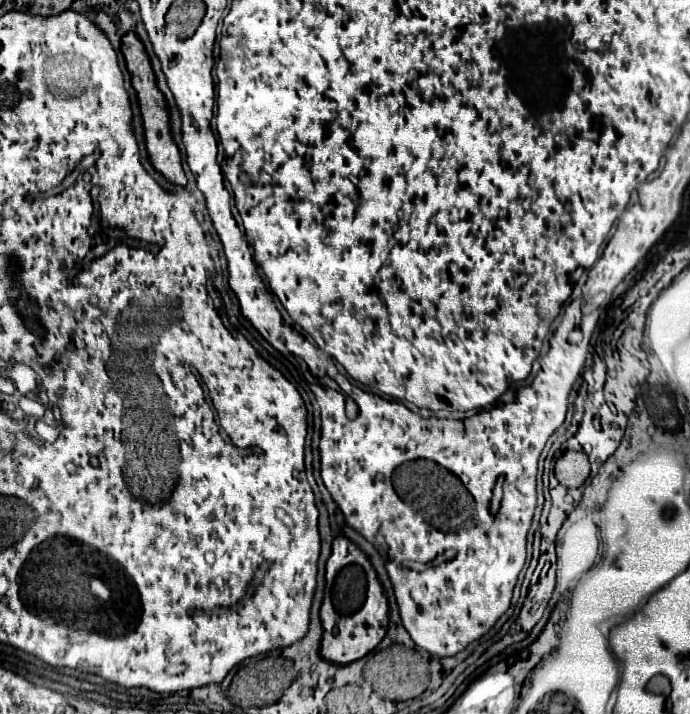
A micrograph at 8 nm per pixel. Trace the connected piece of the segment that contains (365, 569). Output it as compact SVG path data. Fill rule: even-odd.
M347 538L333 540L333 552L327 560L325 598L321 604L321 658L333 664L351 664L369 654L385 636L389 606L369 558Z

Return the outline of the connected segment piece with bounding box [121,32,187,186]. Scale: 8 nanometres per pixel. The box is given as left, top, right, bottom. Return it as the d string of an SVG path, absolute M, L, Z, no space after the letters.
M129 32L121 38L121 52L125 56L125 62L127 62L127 70L131 72L131 84L137 92L137 100L139 100L139 110L141 110L141 118L143 118L143 128L145 128L145 146L147 146L147 152L149 152L149 162L151 166L161 172L169 182L177 184L177 186L185 186L187 184L187 178L183 174L183 168L181 168L181 156L179 156L179 150L173 142L173 136L171 136L171 130L169 130L169 116L167 116L167 106L165 106L165 98L161 94L161 90L157 88L155 84L155 76L153 76L153 70L151 70L151 62L145 54L145 48L141 44L141 40Z

